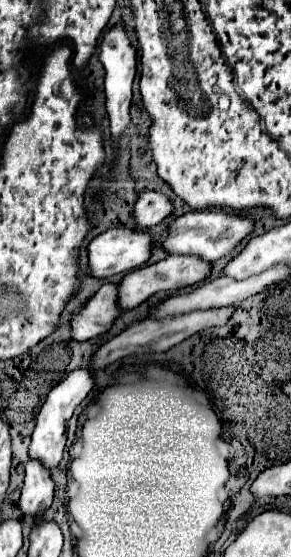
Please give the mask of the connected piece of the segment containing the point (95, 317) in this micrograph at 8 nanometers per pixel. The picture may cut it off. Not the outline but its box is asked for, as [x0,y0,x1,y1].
[70,283,118,341]

